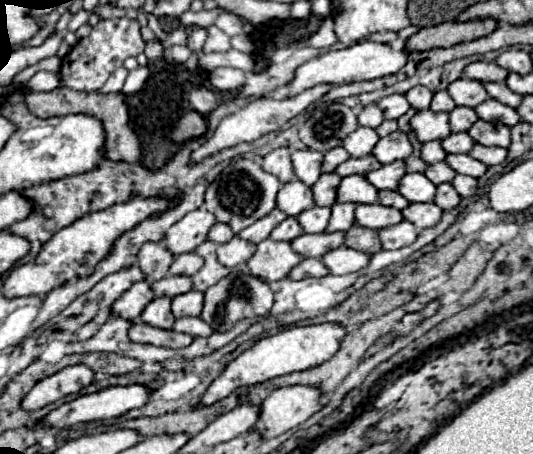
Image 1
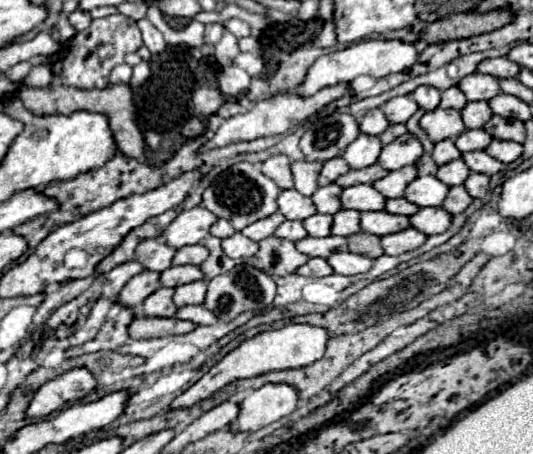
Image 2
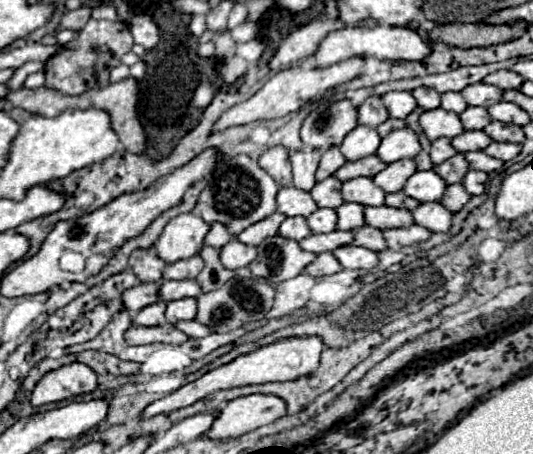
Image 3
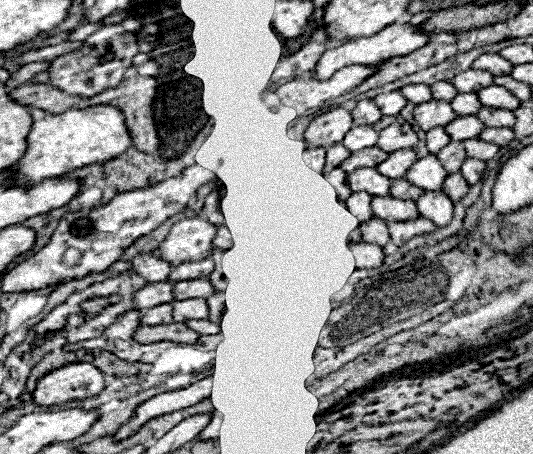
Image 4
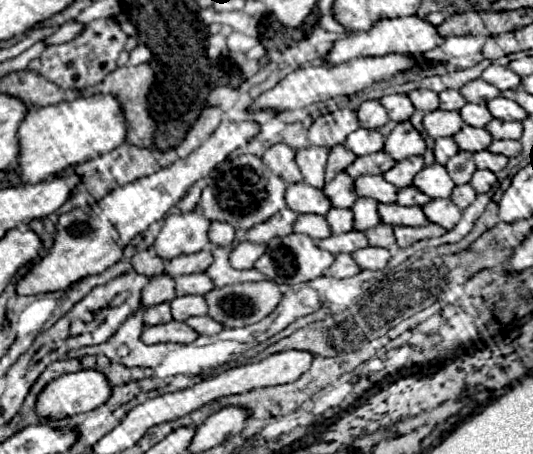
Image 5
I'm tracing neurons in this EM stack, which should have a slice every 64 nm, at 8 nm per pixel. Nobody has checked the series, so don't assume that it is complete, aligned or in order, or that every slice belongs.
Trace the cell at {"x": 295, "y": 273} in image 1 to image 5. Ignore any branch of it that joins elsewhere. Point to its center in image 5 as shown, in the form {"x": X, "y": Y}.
{"x": 344, "y": 267}

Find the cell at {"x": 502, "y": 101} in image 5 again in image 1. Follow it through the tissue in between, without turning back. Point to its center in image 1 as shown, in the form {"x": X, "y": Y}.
{"x": 491, "y": 111}

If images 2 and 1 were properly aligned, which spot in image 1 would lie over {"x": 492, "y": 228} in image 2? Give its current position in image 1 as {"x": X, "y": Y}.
{"x": 488, "y": 222}

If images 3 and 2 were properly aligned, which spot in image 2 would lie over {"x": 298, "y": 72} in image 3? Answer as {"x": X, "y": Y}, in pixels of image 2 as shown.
{"x": 297, "y": 93}

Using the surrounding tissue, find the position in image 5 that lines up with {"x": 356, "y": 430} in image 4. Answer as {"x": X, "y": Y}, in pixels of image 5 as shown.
{"x": 364, "y": 436}

